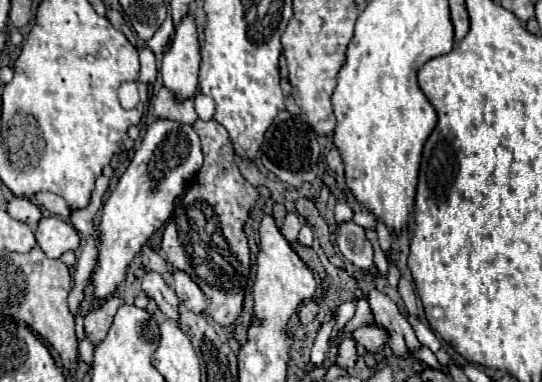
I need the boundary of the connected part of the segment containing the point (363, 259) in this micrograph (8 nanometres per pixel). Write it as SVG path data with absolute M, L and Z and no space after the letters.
M346 223L336 229L336 243L342 255L358 269L370 269L374 265L374 249L364 235L364 229L356 223Z

